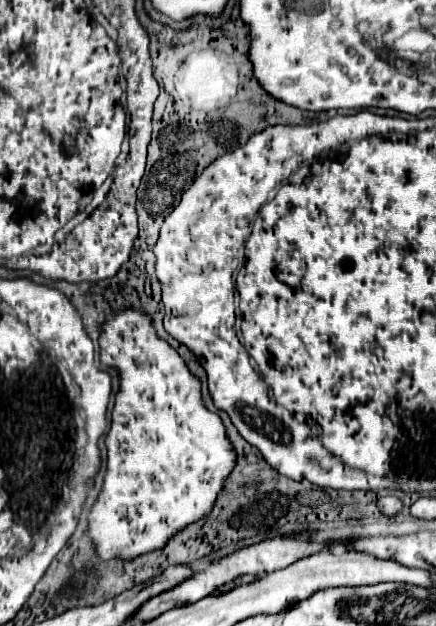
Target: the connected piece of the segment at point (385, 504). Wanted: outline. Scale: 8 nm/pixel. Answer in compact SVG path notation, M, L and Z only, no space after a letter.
M384 496L384 498L378 498L378 508L380 508L386 516L394 516L394 514L402 512L404 504L402 504L396 496Z

